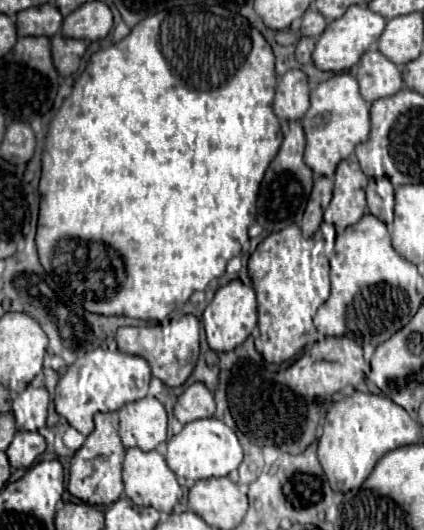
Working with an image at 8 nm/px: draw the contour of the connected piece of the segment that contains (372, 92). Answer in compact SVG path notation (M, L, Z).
M368 50L358 62L360 94L366 102L392 96L402 90L402 72L380 50Z

